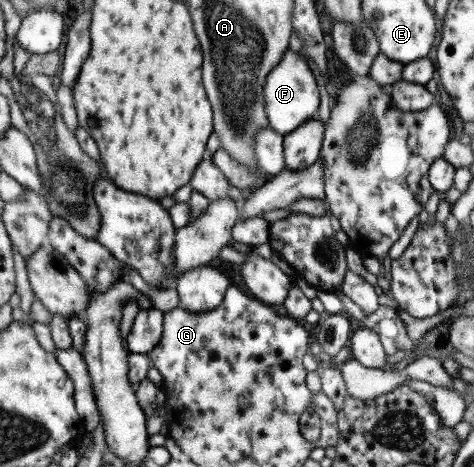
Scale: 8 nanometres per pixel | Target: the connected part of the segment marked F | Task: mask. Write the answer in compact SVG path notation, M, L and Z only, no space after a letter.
M287 49L282 54L282 60L264 78L264 108L268 127L280 136L292 133L300 124L310 120L317 110L319 91L306 59Z

